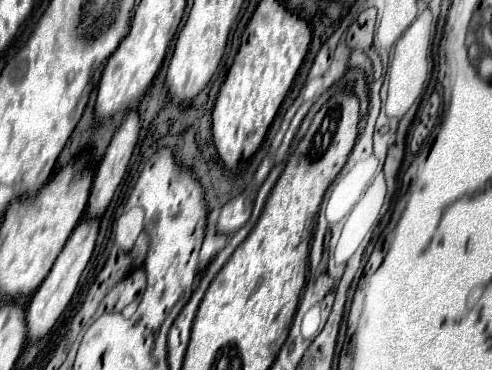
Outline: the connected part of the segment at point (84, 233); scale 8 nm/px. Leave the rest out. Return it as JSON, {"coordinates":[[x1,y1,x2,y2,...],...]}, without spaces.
{"coordinates":[[79,223,79,227,75,227,71,239,67,241,67,247,63,247,63,251,59,253,59,259,55,261,55,267,51,269,51,279,47,279,47,283,43,283,43,287,39,287,39,295,35,295,35,299,31,299,31,303,27,305,27,343,37,343,41,341,57,323,57,319,61,317,61,313,65,311,65,307,69,305,79,277,85,269,85,265,91,259,93,247,95,247,95,239,97,239,97,231,99,231,99,223]]}

